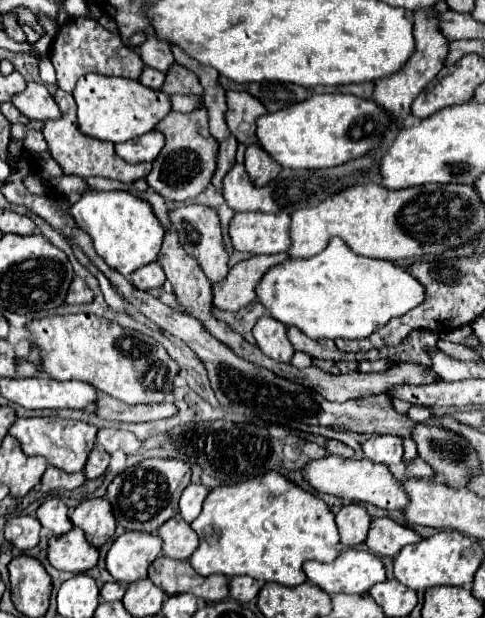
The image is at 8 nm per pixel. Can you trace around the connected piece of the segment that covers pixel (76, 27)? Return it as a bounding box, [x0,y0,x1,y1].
[50,18,144,92]

